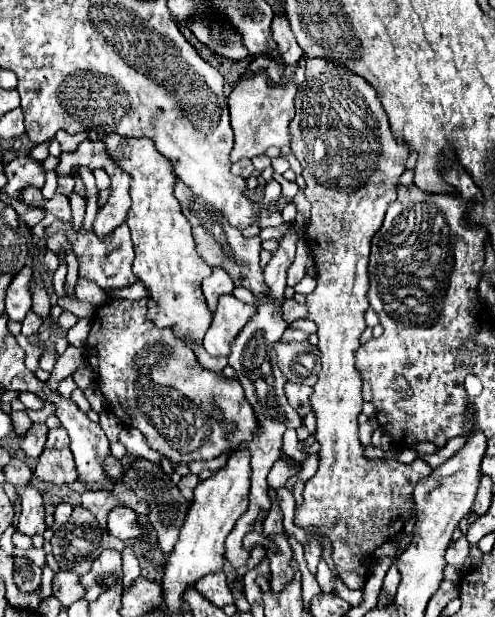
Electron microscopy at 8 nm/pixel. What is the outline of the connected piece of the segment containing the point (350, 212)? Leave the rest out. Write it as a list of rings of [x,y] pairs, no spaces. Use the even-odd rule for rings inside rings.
[[[307,59],[307,79],[299,85],[295,97],[297,113],[291,121],[291,151],[303,165],[303,177],[307,181],[305,197],[311,203],[311,217],[307,221],[307,233],[310,234],[309,249],[315,259],[317,269],[317,287],[307,295],[309,319],[313,319],[319,327],[319,351],[321,351],[321,371],[317,383],[313,385],[311,405],[317,413],[317,433],[315,439],[321,443],[319,451],[319,469],[305,483],[303,489],[303,505],[297,507],[293,523],[307,531],[309,541],[304,545],[304,556],[309,571],[315,576],[319,559],[323,555],[323,545],[319,537],[327,537],[333,547],[333,563],[339,579],[349,589],[363,589],[367,581],[369,567],[361,565],[361,553],[373,553],[375,547],[391,541],[405,521],[411,517],[411,493],[419,479],[429,477],[433,471],[423,459],[415,459],[413,463],[401,463],[395,459],[369,461],[363,455],[359,431],[357,431],[357,415],[363,407],[361,397],[361,375],[355,369],[355,349],[359,347],[359,337],[365,331],[365,311],[367,303],[367,263],[369,263],[369,247],[373,233],[381,227],[385,217],[385,209],[397,197],[395,187],[399,183],[401,173],[405,171],[405,159],[409,155],[409,147],[397,141],[391,133],[387,115],[379,103],[375,89],[357,73],[347,67],[341,67],[327,59]]]

